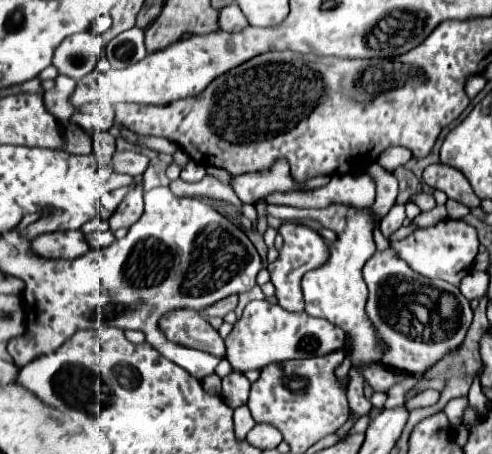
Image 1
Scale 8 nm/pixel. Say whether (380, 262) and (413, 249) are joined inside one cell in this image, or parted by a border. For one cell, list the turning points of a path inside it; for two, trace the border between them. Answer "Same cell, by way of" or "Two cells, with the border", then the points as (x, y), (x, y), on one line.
Two cells, with the border (390, 246), (396, 251), (397, 257), (405, 261), (419, 275), (424, 275), (429, 279), (442, 279), (447, 283), (451, 283), (451, 285), (459, 286)

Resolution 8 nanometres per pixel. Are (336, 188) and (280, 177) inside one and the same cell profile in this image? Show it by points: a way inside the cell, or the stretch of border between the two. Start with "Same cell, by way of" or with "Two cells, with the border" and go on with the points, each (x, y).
Two cells, with the border (265, 200), (269, 195), (280, 192), (282, 194), (289, 194), (295, 191), (309, 192), (320, 189), (329, 183), (331, 176)

